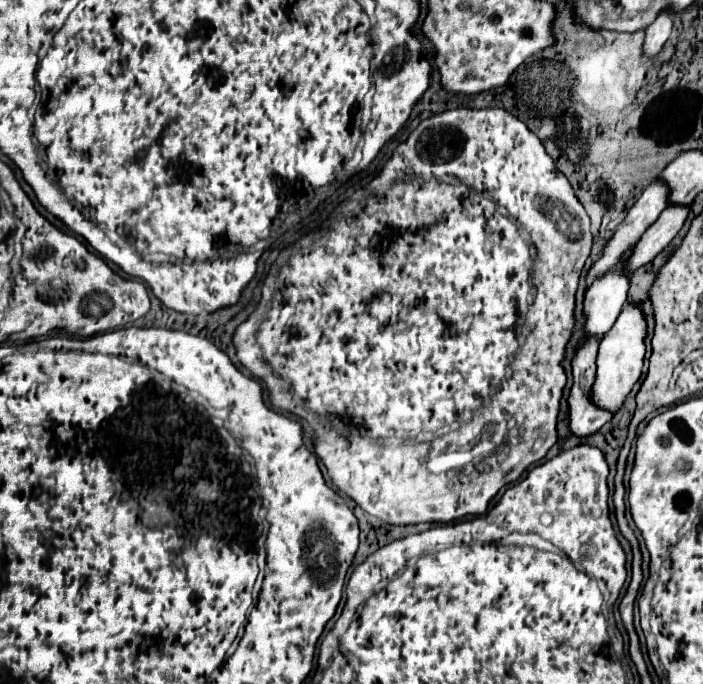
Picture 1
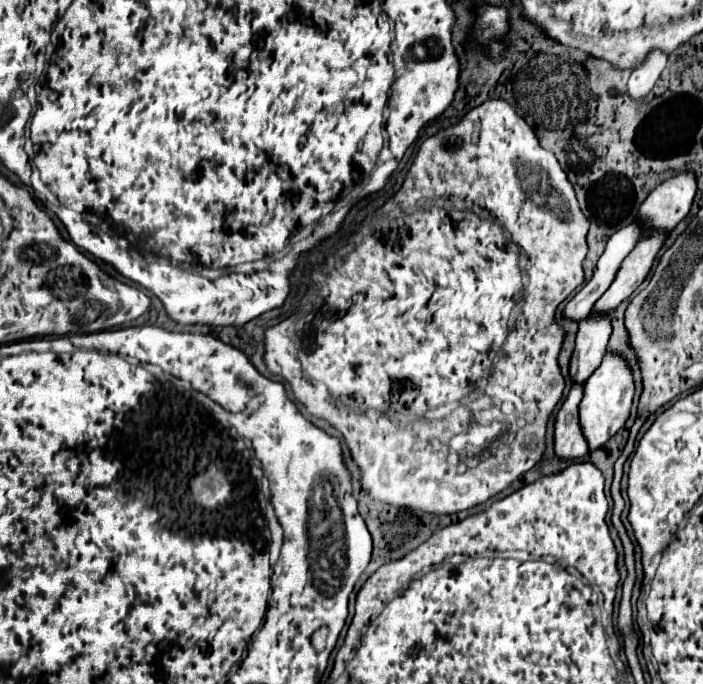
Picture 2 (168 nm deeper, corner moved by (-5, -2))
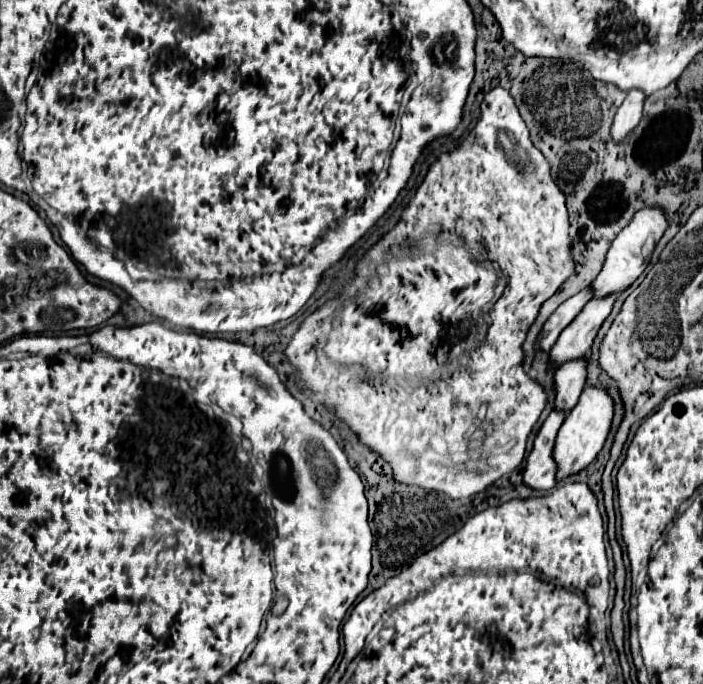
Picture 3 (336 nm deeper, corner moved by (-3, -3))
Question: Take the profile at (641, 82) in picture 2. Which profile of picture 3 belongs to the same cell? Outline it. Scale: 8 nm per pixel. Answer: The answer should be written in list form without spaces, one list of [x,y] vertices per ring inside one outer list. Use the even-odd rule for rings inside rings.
[[[637,88],[627,92],[625,102],[619,106],[617,114],[615,114],[615,122],[611,126],[611,136],[613,140],[623,140],[641,120],[641,110],[643,110],[643,102],[645,102],[645,94]]]

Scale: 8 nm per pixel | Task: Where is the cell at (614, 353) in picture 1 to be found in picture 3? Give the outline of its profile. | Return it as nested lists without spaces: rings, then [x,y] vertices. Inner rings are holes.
[[[587,386],[583,390],[577,406],[567,414],[563,426],[559,428],[559,434],[557,434],[557,442],[555,442],[555,458],[559,462],[557,480],[567,478],[569,474],[577,474],[579,470],[583,470],[587,464],[591,464],[597,458],[597,454],[601,452],[601,448],[611,432],[613,412],[615,412],[615,402],[607,388]]]

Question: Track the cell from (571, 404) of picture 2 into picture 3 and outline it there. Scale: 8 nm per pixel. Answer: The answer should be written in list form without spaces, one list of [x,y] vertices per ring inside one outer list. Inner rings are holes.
[[[553,410],[549,418],[543,422],[533,450],[527,458],[527,468],[523,472],[523,482],[531,488],[537,490],[549,490],[555,486],[555,476],[557,476],[557,462],[553,458],[553,446],[557,432],[565,420],[563,410]]]

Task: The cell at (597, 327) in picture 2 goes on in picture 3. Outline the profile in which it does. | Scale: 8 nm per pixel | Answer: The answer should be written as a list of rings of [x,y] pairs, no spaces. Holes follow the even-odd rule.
[[[585,356],[575,358],[573,362],[565,362],[557,372],[555,372],[555,386],[557,386],[557,396],[555,396],[555,410],[565,410],[569,412],[587,382],[587,366],[589,360]]]

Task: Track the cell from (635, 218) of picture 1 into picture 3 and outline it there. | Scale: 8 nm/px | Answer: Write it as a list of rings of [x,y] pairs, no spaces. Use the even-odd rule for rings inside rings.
[[[587,286],[585,290],[581,290],[579,294],[571,296],[569,300],[565,300],[545,322],[541,334],[539,334],[539,344],[545,352],[551,350],[551,346],[555,344],[555,340],[559,338],[559,334],[571,324],[571,320],[583,310],[583,306],[595,296],[595,290],[591,286]]]

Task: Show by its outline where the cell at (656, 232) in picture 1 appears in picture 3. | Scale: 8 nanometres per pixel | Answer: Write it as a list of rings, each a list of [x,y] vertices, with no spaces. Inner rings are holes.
[[[607,294],[587,302],[587,306],[577,314],[577,318],[561,332],[561,338],[551,348],[551,362],[561,366],[567,360],[575,360],[591,350],[597,330],[611,314],[615,300],[621,294]]]

